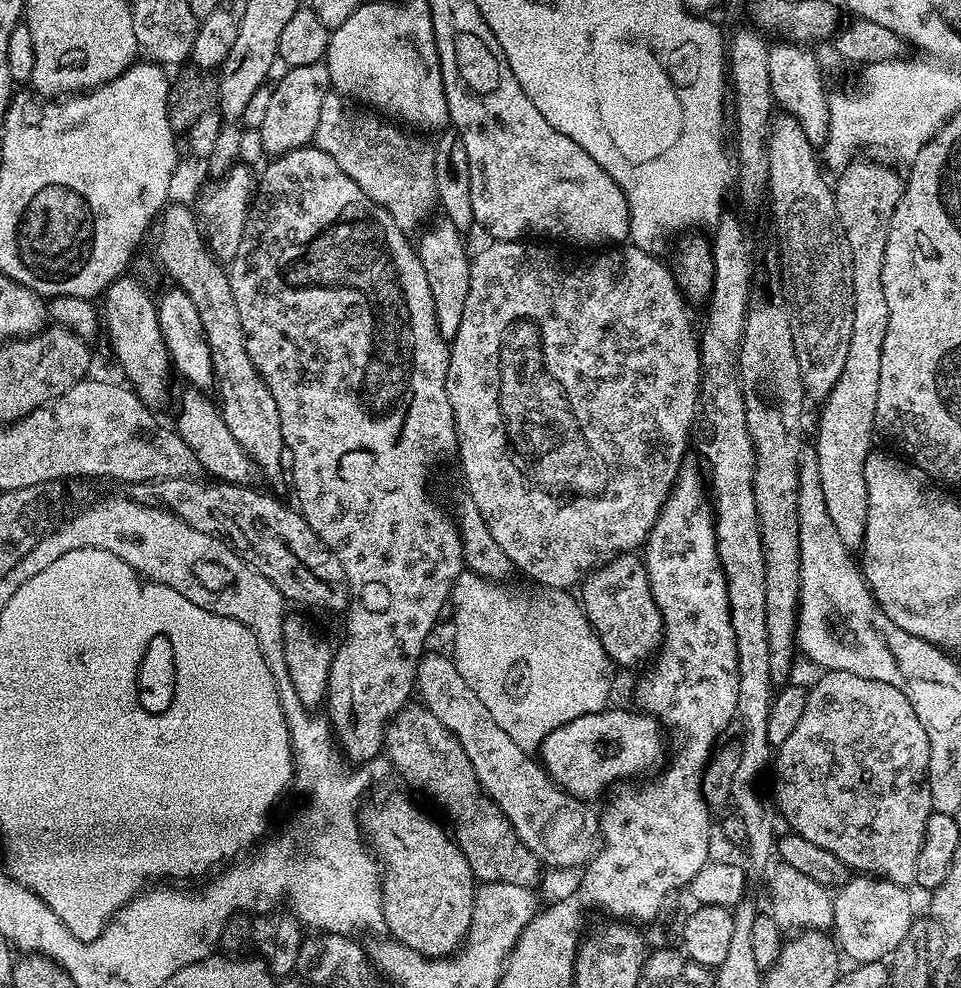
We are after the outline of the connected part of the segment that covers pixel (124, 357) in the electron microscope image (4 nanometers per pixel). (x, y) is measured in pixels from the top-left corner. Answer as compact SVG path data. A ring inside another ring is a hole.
M125 274L115 280L102 294L102 328L108 331L112 352L124 371L124 376L132 391L145 406L159 410L168 400L168 387L172 384L174 369L168 357L166 342L158 326L157 301L132 274Z

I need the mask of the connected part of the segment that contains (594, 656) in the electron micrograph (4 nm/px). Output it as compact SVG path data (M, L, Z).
M465 570L457 578L450 597L450 612L452 608L452 620L456 623L452 648L456 651L454 661L458 673L478 694L495 722L518 746L527 750L539 749L558 726L574 722L574 718L582 718L582 714L602 712L609 707L614 671L612 659L606 654L577 597L568 590L536 591L540 592L527 600Z

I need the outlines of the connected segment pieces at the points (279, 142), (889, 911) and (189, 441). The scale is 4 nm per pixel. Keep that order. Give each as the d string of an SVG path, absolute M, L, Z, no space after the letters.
M327 63L294 66L271 89L270 106L258 129L262 146L269 157L275 158L290 150L309 147L318 130L318 114L322 111L322 98L332 88Z
M856 876L841 888L835 897L835 918L833 920L834 938L839 951L853 963L869 964L882 962L899 948L902 941L909 939L914 922L914 908L911 892L905 885L890 883L883 878L873 876Z
M191 386L185 387L180 396L180 413L176 416L174 429L186 442L187 446L197 455L201 469L211 477L225 484L255 485L256 479L261 479L262 473L256 463L242 450L238 438L230 434L230 426L226 426L224 415L220 413L217 401L208 397L207 391Z

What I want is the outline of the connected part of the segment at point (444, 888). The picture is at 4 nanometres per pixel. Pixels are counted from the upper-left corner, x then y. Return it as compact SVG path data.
M404 796L390 797L369 818L368 824L366 820L366 832L370 837L370 844L376 847L376 852L384 863L382 889L384 923L387 931L399 943L410 946L412 950L418 950L423 956L433 958L453 955L467 940L478 887L478 881L470 870L470 862L466 862L462 850L452 839L449 829L441 824L435 824L422 809L415 808Z

